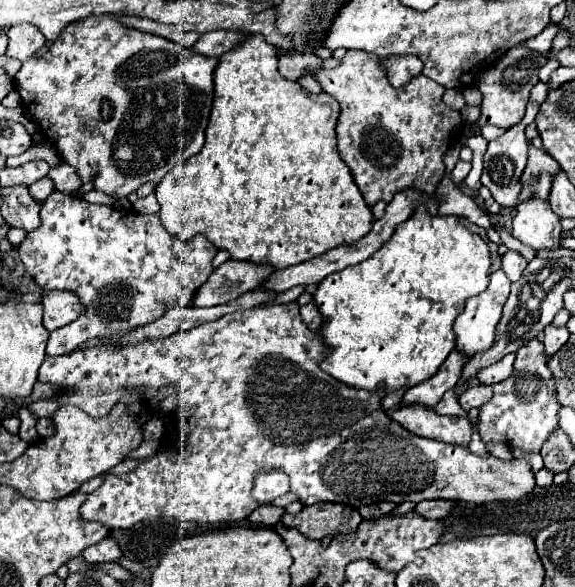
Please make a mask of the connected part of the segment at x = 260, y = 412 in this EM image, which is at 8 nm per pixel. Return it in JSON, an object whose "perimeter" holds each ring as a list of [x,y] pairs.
{"perimeter":[[[291,301],[291,303],[281,303],[281,305],[261,305],[249,311],[235,311],[229,313],[227,317],[219,317],[217,321],[209,321],[203,325],[197,325],[195,329],[189,329],[187,333],[175,333],[171,337],[165,337],[161,341],[141,341],[139,345],[125,345],[125,347],[117,347],[111,341],[101,341],[95,347],[81,347],[75,349],[75,353],[63,355],[63,357],[45,357],[41,369],[39,369],[39,381],[59,387],[55,397],[47,397],[47,399],[39,399],[29,403],[29,411],[35,417],[53,417],[53,413],[61,407],[61,405],[75,405],[79,409],[83,409],[87,415],[91,417],[107,417],[107,413],[115,407],[115,403],[149,403],[151,397],[161,391],[167,385],[175,385],[179,391],[165,397],[163,401],[159,401],[157,409],[155,409],[155,417],[163,419],[165,425],[165,445],[163,451],[155,453],[153,457],[145,459],[143,463],[139,463],[133,471],[129,471],[127,475],[107,475],[103,485],[99,489],[95,489],[93,493],[87,495],[85,503],[81,505],[81,515],[89,521],[99,521],[101,525],[107,525],[109,529],[129,529],[131,525],[137,525],[139,521],[149,521],[155,517],[173,517],[173,519],[183,519],[183,521],[195,521],[195,523],[233,523],[233,521],[241,521],[245,519],[253,509],[255,509],[255,501],[251,497],[251,487],[255,483],[255,475],[259,473],[269,473],[269,471],[283,471],[289,475],[291,479],[291,491],[299,497],[299,501],[303,505],[315,505],[319,501],[331,501],[335,499],[335,503],[347,505],[347,507],[361,507],[361,505],[373,505],[373,503],[381,503],[381,501],[391,501],[391,503],[403,503],[403,501],[425,501],[425,499],[449,499],[449,501],[469,501],[469,503],[489,503],[489,501],[519,501],[527,495],[533,493],[535,489],[535,473],[531,471],[531,465],[527,465],[525,459],[513,459],[513,461],[503,461],[497,459],[493,455],[489,457],[479,457],[475,453],[471,453],[467,447],[459,447],[459,445],[447,445],[441,441],[431,441],[431,439],[423,439],[417,437],[413,433],[409,433],[407,429],[403,429],[399,423],[391,421],[391,417],[385,415],[385,411],[381,409],[381,397],[383,393],[367,393],[365,389],[351,389],[339,381],[335,381],[331,375],[327,375],[325,371],[319,369],[319,357],[321,357],[321,339],[317,337],[317,333],[313,333],[301,319],[299,315],[299,303]]]}

